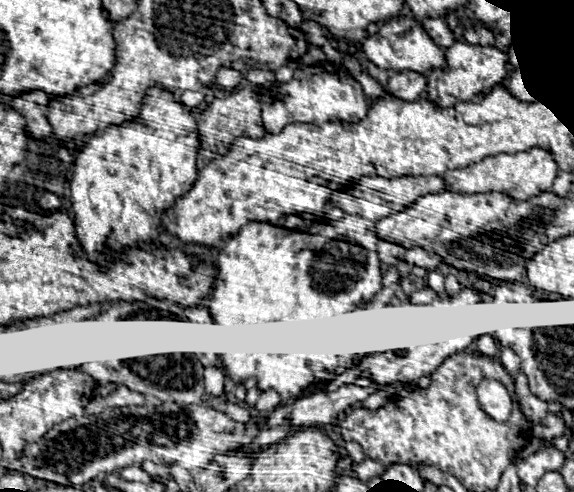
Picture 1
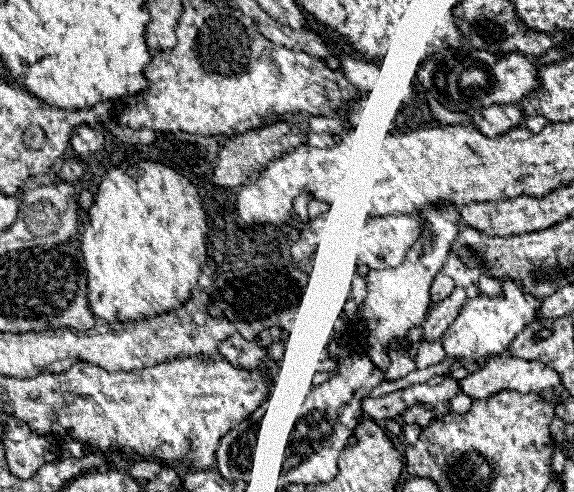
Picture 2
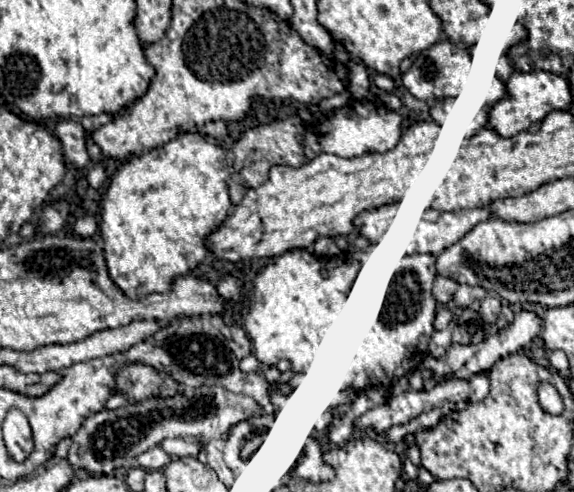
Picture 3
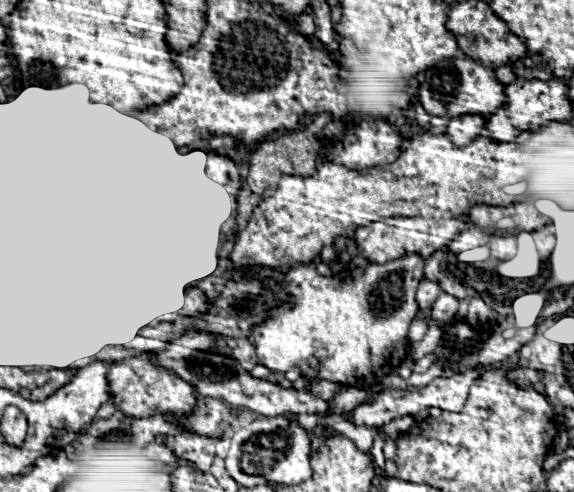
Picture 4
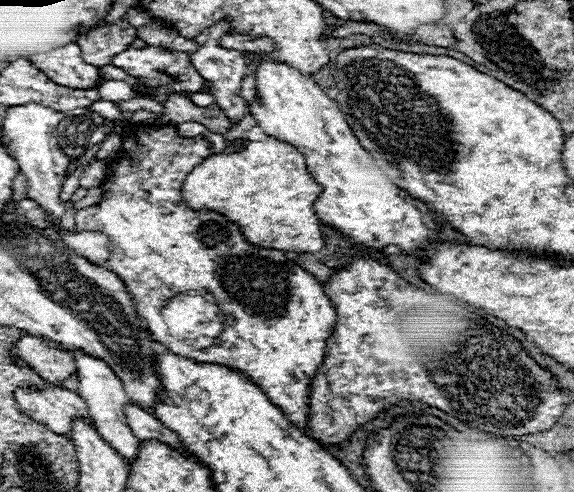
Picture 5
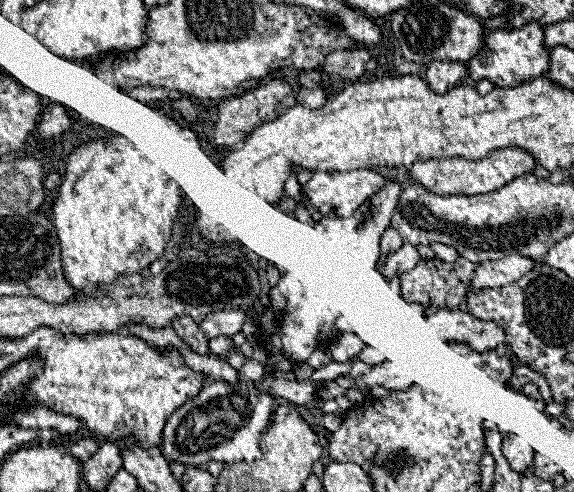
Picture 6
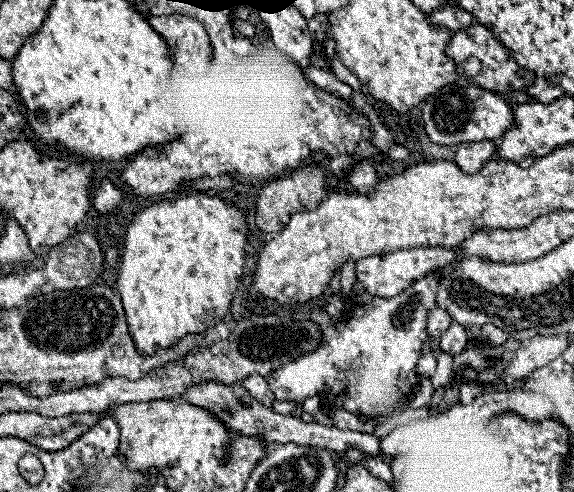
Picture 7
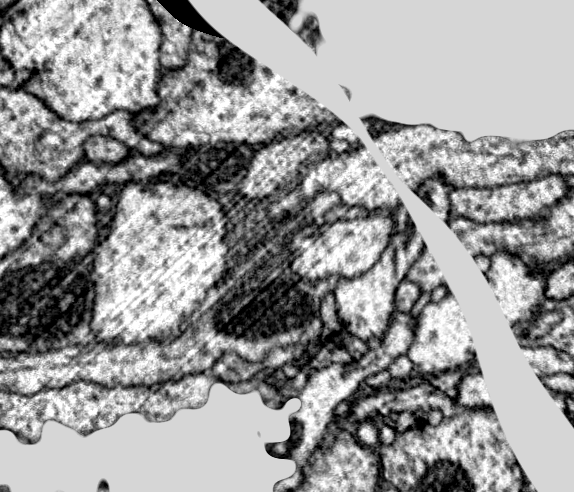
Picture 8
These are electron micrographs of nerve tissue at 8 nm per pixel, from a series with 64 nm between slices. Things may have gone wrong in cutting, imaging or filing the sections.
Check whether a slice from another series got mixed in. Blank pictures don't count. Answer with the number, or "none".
5

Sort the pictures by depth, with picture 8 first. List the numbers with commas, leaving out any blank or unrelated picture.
8, 2, 6, 7, 4, 3, 1

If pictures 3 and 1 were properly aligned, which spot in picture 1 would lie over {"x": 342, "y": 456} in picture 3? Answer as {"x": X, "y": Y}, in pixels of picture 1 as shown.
{"x": 284, "y": 448}

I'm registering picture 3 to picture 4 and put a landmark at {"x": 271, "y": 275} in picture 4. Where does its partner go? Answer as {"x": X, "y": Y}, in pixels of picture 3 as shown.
{"x": 265, "y": 265}

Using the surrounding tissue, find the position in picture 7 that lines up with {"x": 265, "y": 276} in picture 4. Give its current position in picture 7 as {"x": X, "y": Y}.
{"x": 276, "y": 312}

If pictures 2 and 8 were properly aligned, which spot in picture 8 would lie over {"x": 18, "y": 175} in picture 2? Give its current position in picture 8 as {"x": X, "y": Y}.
{"x": 30, "y": 185}

